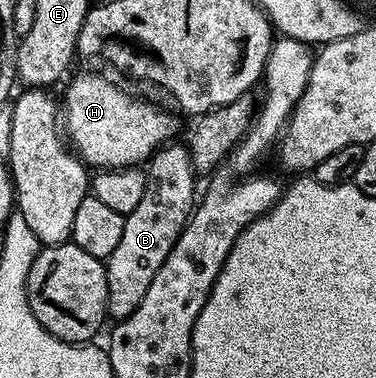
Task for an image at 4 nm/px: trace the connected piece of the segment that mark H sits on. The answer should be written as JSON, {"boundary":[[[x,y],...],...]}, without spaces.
{"boundary":[[[85,72],[75,77],[65,92],[63,132],[72,151],[90,169],[135,168],[144,165],[158,148],[176,137],[173,135],[177,132],[178,117],[169,112],[145,100],[136,100],[121,88],[109,88],[105,76]]]}

